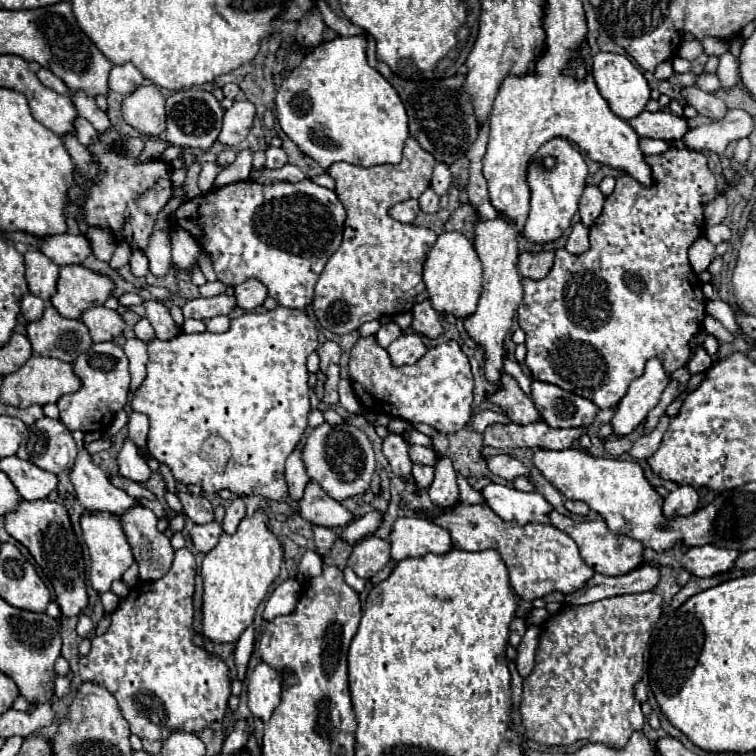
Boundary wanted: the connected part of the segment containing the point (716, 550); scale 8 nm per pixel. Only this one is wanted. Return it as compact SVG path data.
M702 545L702 547L692 547L684 551L682 565L696 577L712 577L724 571L730 571L738 555L740 551L734 551L734 549Z

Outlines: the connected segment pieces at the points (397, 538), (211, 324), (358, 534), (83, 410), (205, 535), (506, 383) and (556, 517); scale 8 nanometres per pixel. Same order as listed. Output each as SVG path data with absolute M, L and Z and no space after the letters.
M400 517L390 529L390 557L394 561L422 557L426 553L446 553L452 549L446 529L422 517Z
M218 315L206 323L206 329L212 333L224 333L228 329L228 325L230 325L230 319L226 315Z
M372 511L372 513L368 513L368 515L364 515L362 519L356 519L356 521L352 521L346 529L342 529L340 539L346 541L346 543L356 543L356 541L360 541L362 537L374 533L374 529L380 525L380 519L382 519L382 515L380 515L378 511Z
M112 341L106 343L94 343L90 351L78 355L74 361L74 373L80 379L82 387L76 393L64 395L58 399L58 409L60 409L60 421L70 429L70 431L106 431L114 419L114 415L124 409L128 401L128 391L130 391L130 373L128 373L128 357Z
M216 521L206 523L206 525L194 525L190 531L190 539L192 539L194 547L202 553L212 551L216 547L220 535L222 535L222 525Z
M502 373L500 387L494 393L488 393L486 399L494 405L498 405L514 423L528 425L540 419L538 409L534 407L532 399L524 395L524 391L518 387L516 379L508 373Z
M550 511L550 523L554 527L558 527L560 531L566 531L576 543L578 543L578 549L580 549L580 555L584 559L584 563L588 567L592 567L596 573L602 573L602 575L624 575L628 571L632 571L634 567L638 567L644 557L642 557L642 549L644 545L628 535L620 535L620 533L612 533L606 523L600 519L600 521L574 521L570 517L564 517L556 511Z

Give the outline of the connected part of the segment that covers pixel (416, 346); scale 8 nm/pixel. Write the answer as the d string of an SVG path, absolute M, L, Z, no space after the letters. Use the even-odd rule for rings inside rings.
M404 333L386 351L388 351L390 359L392 359L392 365L402 367L402 365L416 363L426 353L426 347L424 347L420 335Z

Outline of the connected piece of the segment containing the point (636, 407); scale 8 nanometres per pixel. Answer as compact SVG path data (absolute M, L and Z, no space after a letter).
M650 359L646 363L644 375L638 377L628 393L622 397L622 401L616 407L612 427L616 435L628 435L632 433L646 415L658 405L662 391L668 387L670 375L664 369L664 363L660 359Z

